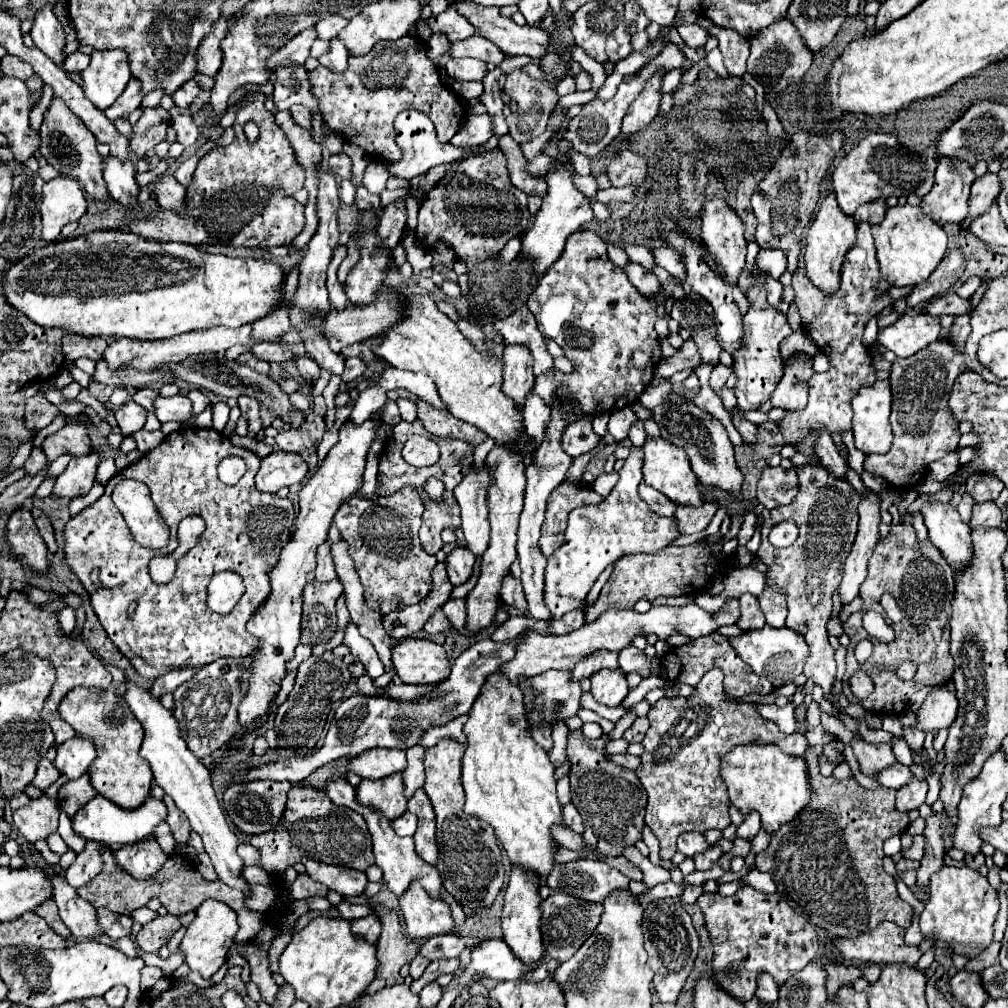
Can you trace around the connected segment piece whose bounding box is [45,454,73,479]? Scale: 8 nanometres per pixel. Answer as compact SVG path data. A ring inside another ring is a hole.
M70 454L62 455L61 457L58 457L56 460L54 460L50 464L48 472L45 476L45 479L48 479L48 478L56 479L64 471L68 463L70 462L70 460L73 458L68 456L71 456L71 455Z

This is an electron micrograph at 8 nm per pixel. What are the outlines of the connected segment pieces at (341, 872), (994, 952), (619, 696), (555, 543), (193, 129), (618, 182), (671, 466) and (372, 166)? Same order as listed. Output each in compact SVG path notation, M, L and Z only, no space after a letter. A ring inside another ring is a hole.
M303 858L301 862L303 862L307 874L315 882L325 884L329 890L335 890L341 896L359 896L365 890L365 886L367 886L365 872L359 872L359 870L353 870L353 868L345 868L345 866L321 864L321 862L311 860L311 858Z
M992 942L992 944L979 956L972 960L969 960L965 966L965 969L969 970L970 972L980 973L984 969L993 966L995 962L998 963L998 955L1001 947L1002 944L1000 942Z
M601 670L591 676L591 692L599 704L619 706L629 692L625 674L617 670Z
M553 534L553 536L541 536L539 540L541 544L541 554L547 558L549 554L553 554L561 544L563 544L563 534Z
M188 114L180 115L171 121L176 131L177 141L185 146L192 146L199 137L199 129Z
M623 150L607 164L607 176L613 186L641 186L647 178L647 160L635 152Z
M647 438L643 444L643 482L659 492L663 492L669 500L675 504L685 504L685 506L701 506L701 490L697 486L697 476L691 470L689 458L683 448L677 448L675 444L669 444L665 438Z
M369 162L365 168L365 176L363 176L363 184L369 192L373 194L381 194L385 190L385 182L389 178L387 168L381 162Z

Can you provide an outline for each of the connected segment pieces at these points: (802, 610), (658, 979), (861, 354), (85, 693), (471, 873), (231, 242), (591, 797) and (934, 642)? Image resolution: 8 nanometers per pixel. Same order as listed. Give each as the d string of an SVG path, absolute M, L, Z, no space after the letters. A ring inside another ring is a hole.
M803 464L795 470L799 476L799 492L789 506L777 506L771 510L771 526L779 524L781 520L793 520L799 528L799 538L789 548L775 548L769 542L761 542L755 556L769 566L767 584L777 586L787 594L787 628L801 632L811 648L805 664L805 676L819 684L825 698L831 700L835 650L829 644L825 624L831 616L831 594L841 584L843 564L857 534L857 504L861 496L857 490L851 492L851 484L847 480L833 480L829 470L821 464Z
M663 898L653 900L645 908L643 916L643 936L645 936L645 950L649 954L649 968L655 972L653 988L661 1002L677 1000L691 968L697 958L699 950L699 936L691 924L691 916L685 912L683 904L677 898Z
M857 222L857 242L845 256L843 270L841 270L841 288L837 290L837 294L823 296L823 292L809 282L803 268L795 270L791 286L795 290L793 302L799 308L803 328L813 338L817 348L823 354L827 354L833 364L829 372L813 374L809 378L809 402L805 410L787 412L787 416L779 422L787 444L795 444L797 452L813 456L815 454L811 448L815 438L813 432L821 428L829 432L839 432L839 434L849 430L851 418L853 418L851 398L857 394L859 388L871 386L873 380L877 380L869 350L861 344L861 338L863 338L865 324L883 308L891 306L893 300L889 296L891 284L885 284L885 280L881 280L881 274L877 272L877 256L875 256L871 226L865 222Z
M75 688L59 704L59 714L81 736L89 736L95 742L97 758L95 764L89 766L93 788L101 796L111 798L119 808L139 808L149 798L153 774L149 764L137 754L143 742L143 728L129 710L123 696L117 696L115 688Z
M439 740L437 746L425 752L425 786L435 814L437 814L437 848L439 858L435 868L441 872L445 892L457 900L463 910L471 916L485 914L499 894L505 878L501 846L495 840L493 828L479 818L465 816L465 792L461 786L461 758L465 754L465 744L455 740Z
M253 92L243 106L237 110L237 118L233 122L235 130L235 140L233 144L225 148L215 148L207 156L203 156L197 164L197 170L193 174L191 184L187 186L187 208L185 216L177 216L177 212L169 212L165 208L159 208L145 218L131 218L127 224L129 232L141 234L145 238L155 238L163 242L185 242L191 246L201 246L201 244L215 244L215 246L249 246L249 248L273 248L273 246L283 246L291 244L301 228L305 226L305 216L303 216L303 206L293 198L293 196L281 196L277 192L277 184L283 186L289 194L295 194L297 190L303 188L305 182L305 170L297 162L293 148L287 140L287 136L281 132L281 128L275 124L275 118L271 112L265 110L265 94ZM253 120L259 126L259 140L255 144L249 144L243 134L243 126Z
M627 712L623 718L619 718L619 722L609 734L603 734L597 740L587 740L581 730L569 732L567 760L571 762L569 782L573 806L583 816L585 848L593 848L593 852L601 852L601 856L621 856L623 848L633 846L637 840L641 840L639 826L643 826L647 794L637 774L633 770L625 770L613 764L605 752L605 744L609 740L621 738L635 718L637 716L633 712Z
M893 524L889 536L887 538L881 538L877 542L877 548L873 550L873 556L869 558L869 574L867 574L867 580L861 584L861 592L859 592L859 596L863 600L863 608L859 612L855 612L853 616L849 616L849 620L847 620L845 628L843 628L845 634L851 638L851 644L847 648L847 670L845 670L845 676L843 676L843 690L841 692L847 696L847 700L851 704L859 702L865 710L881 712L881 714L887 714L887 716L899 716L899 714L905 712L905 704L907 704L907 696L909 694L913 694L915 690L919 690L923 686L929 686L929 684L945 684L945 682L951 680L951 674L953 674L953 658L949 654L949 620L951 620L951 600L953 600L953 594L955 594L953 570L949 568L949 564L945 564L941 552L937 552L937 548L933 544L929 544L929 540L919 540L917 534L915 534L915 528L911 524ZM885 592L889 592L889 594L893 594L897 598L899 606L905 610L905 620L901 624L893 624L891 620L887 620L887 624L895 630L895 640L889 642L889 644L881 644L881 642L873 640L875 650L873 650L871 660L865 662L863 666L859 666L857 660L855 660L855 656L853 656L853 650L855 650L857 640L867 638L867 632L861 626L861 618L863 618L863 614L867 610L877 610L877 612L883 614L883 608L879 604L879 598ZM905 660L911 660L911 662L915 662L919 666L915 678L909 680L909 682L899 680L891 670L885 670L883 672L883 668L879 668L879 666L885 666L885 664L901 664ZM857 668L865 670L871 676L871 680L875 682L875 690L865 700L857 700L849 692L849 682L847 680L853 676L853 672Z

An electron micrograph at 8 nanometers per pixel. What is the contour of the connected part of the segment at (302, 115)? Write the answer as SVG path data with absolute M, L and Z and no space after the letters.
M291 108L293 122L305 130L311 130L311 112L307 108Z

